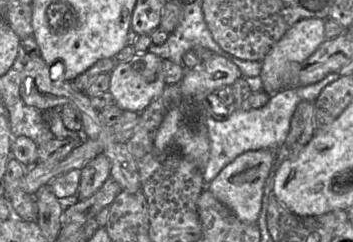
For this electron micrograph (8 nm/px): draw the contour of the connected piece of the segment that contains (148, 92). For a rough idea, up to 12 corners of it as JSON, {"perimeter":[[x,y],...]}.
{"perimeter":[[146,51],[115,65],[108,91],[140,113],[166,86],[162,60]]}

